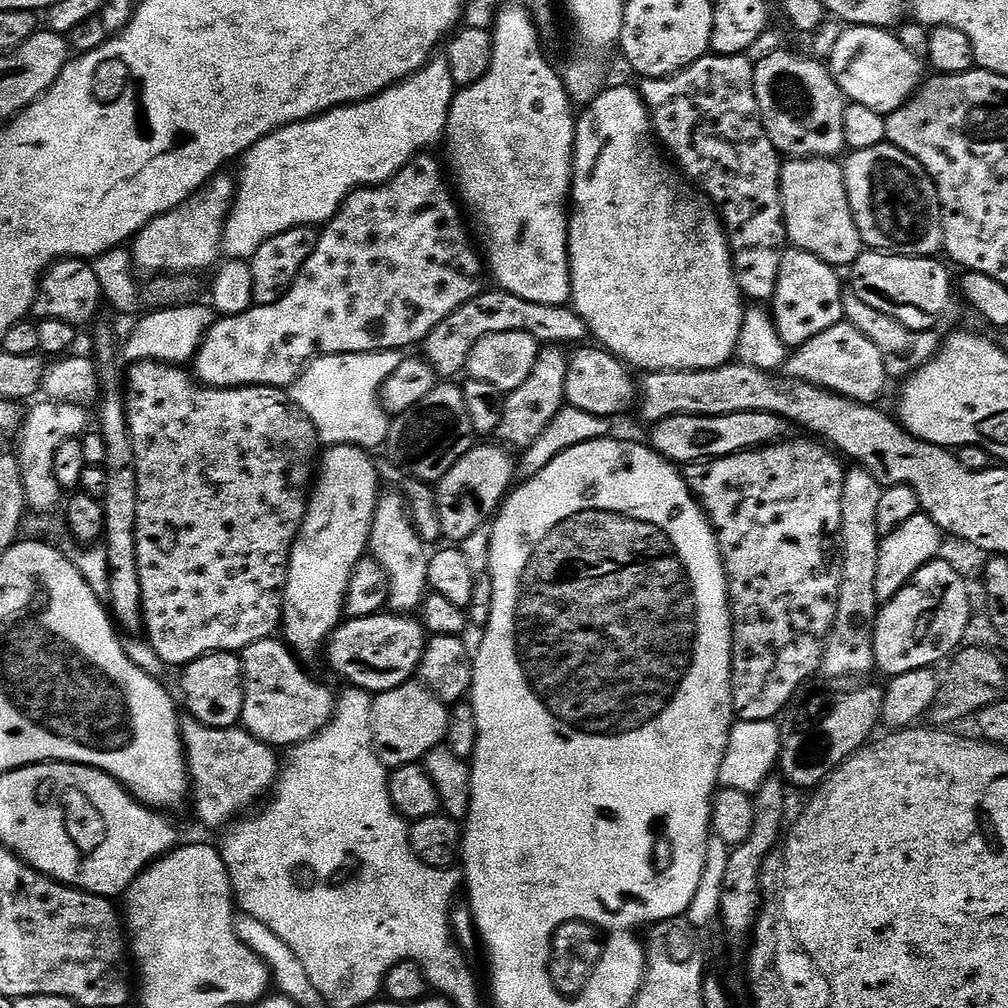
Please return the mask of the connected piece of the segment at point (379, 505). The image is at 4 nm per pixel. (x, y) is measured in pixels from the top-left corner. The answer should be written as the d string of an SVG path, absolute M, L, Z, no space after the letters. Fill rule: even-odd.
M385 491L376 502L374 522L368 546L370 555L386 570L390 590L388 608L397 614L412 614L424 603L428 587L429 549L424 549L425 537L418 531L410 511L409 501L399 491Z

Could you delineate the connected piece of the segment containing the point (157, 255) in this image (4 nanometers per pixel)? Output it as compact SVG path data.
M224 175L209 180L185 204L154 218L134 237L130 244L130 260L137 269L182 274L178 272L204 272L217 267L222 256L224 221L236 200L237 181Z

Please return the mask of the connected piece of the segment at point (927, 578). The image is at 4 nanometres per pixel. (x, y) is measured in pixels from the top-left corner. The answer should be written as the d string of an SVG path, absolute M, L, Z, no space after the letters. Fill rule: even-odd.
M944 558L931 560L894 598L879 609L873 632L873 658L875 667L891 678L906 674L910 670L932 668L939 660L947 661L965 643L964 635L968 632L968 623L972 620L972 596L968 593L968 584L964 576Z

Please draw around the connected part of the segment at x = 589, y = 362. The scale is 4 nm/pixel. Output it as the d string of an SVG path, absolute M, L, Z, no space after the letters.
M588 346L577 347L568 357L565 401L578 410L586 410L586 414L598 414L605 418L613 418L631 404L633 407L638 400L638 384L634 376L632 380L629 365L603 347L584 347Z

